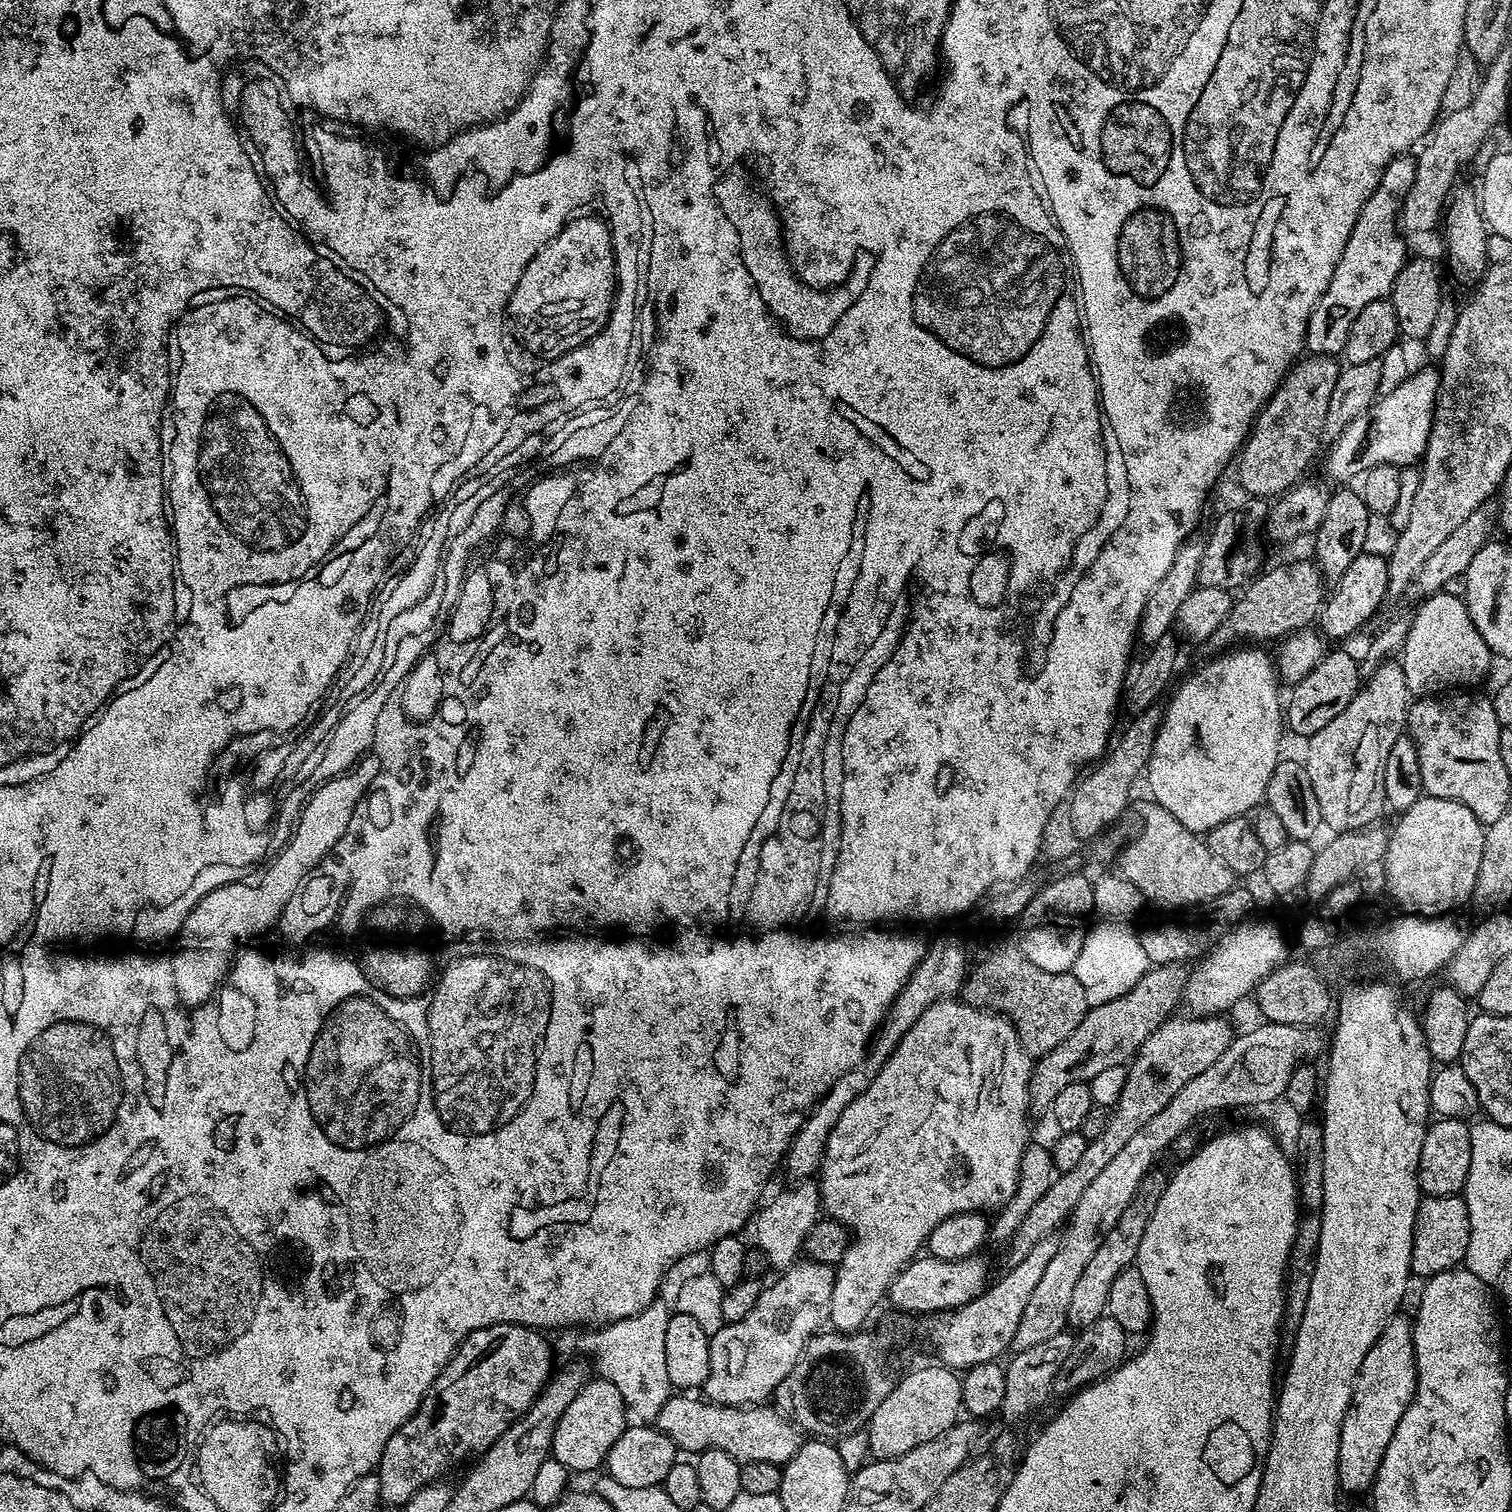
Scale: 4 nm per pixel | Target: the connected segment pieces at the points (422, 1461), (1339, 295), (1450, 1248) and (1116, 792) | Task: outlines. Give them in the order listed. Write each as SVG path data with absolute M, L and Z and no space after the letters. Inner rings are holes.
M491 1324L482 1330L474 1330L462 1341L452 1355L452 1361L430 1386L422 1398L418 1410L386 1442L386 1450L378 1465L380 1477L380 1503L389 1509L410 1502L418 1490L427 1484L437 1483L448 1472L451 1464L460 1464L471 1452L483 1454L495 1440L508 1429L508 1425L524 1415L524 1412L544 1391L554 1372L552 1348L541 1333L521 1324Z
M1405 154L1395 156L1382 170L1382 178L1378 186L1374 186L1374 194L1366 198L1366 206L1358 214L1358 222L1350 230L1350 238L1346 242L1346 250L1342 250L1342 258L1338 258L1338 266L1334 266L1334 274L1330 278L1330 286L1322 298L1314 306L1314 310L1308 319L1308 332L1304 335L1304 346L1309 353L1317 356L1339 357L1346 346L1346 334L1350 334L1350 326L1354 326L1354 318L1370 302L1391 297L1394 278L1398 278L1398 270L1402 270L1405 260L1409 259L1410 252L1404 243L1404 237L1400 235L1398 217L1400 208L1404 204L1406 194L1410 194L1410 186L1414 186L1414 174L1416 173L1416 156Z
M1463 1195L1459 1196L1424 1196L1418 1206L1416 1225L1414 1226L1414 1246L1412 1247L1412 1276L1429 1278L1440 1272L1463 1265L1466 1246L1470 1242L1470 1214L1466 1210Z
M1152 705L1137 713L1132 720L1107 754L1073 787L1070 794L1068 803L1072 825L1082 842L1095 839L1096 834L1125 810L1134 782L1143 775L1152 757L1157 732L1163 724L1163 709Z

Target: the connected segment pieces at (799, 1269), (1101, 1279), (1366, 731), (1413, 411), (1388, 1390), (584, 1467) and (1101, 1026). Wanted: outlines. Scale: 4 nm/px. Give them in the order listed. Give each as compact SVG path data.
M800 1258L777 1276L780 1277L769 1288L767 1285L761 1291L754 1310L750 1310L746 1318L742 1318L737 1324L724 1324L717 1332L711 1333L708 1342L710 1374L702 1389L703 1395L711 1403L722 1404L725 1408L763 1405L767 1401L764 1399L775 1388L777 1391L788 1379L788 1375L800 1361L800 1355L803 1354L808 1341L829 1323L830 1298L834 1298L834 1282L836 1281L833 1265L819 1264L816 1260Z
M1149 1171L1144 1177L1136 1199L1126 1206L1126 1210L1122 1210L1122 1218L1114 1222L1110 1234L1102 1238L1102 1246L1098 1246L1097 1252L1090 1257L1086 1270L1082 1270L1082 1278L1078 1278L1078 1283L1074 1286L1074 1294L1070 1297L1068 1310L1067 1323L1073 1329L1086 1329L1097 1318L1105 1315L1110 1298L1110 1286L1114 1286L1114 1278L1118 1278L1118 1274L1124 1268L1131 1268L1135 1265L1138 1246L1142 1246L1142 1234L1146 1234L1146 1226L1150 1222L1152 1211L1156 1208L1156 1203L1159 1202L1160 1195L1164 1193L1169 1182L1167 1175L1163 1176L1162 1173L1156 1171Z
M1389 658L1383 664L1377 664L1371 669L1372 673L1367 673L1366 679L1361 683L1360 691L1354 694L1354 698L1350 702L1350 706L1346 706L1346 710L1342 710L1342 714L1338 714L1338 718L1334 718L1334 722L1330 722L1330 726L1322 726L1322 730L1318 730L1318 734L1307 737L1304 748L1304 756L1302 755L1302 763L1306 770L1306 775L1310 777L1310 786L1314 786L1314 794L1318 798L1318 810L1320 811L1320 819L1323 827L1326 829L1333 828L1333 833L1343 833L1358 831L1360 829L1369 828L1375 825L1380 819L1379 816L1386 812L1384 799L1386 798L1386 790L1382 786L1382 778L1386 775L1386 758L1390 755L1394 742L1398 742L1398 738L1405 735L1406 725L1408 723L1408 706L1410 703L1410 693L1406 686L1406 674L1404 673L1404 665L1399 659Z
M1435 367L1413 371L1396 389L1372 401L1372 405L1334 441L1328 452L1328 476L1336 482L1352 482L1374 466L1392 464L1398 469L1415 465L1423 457L1430 438L1440 374Z
M1404 1314L1393 1316L1392 1321L1382 1330L1378 1342L1370 1346L1370 1354L1362 1358L1362 1366L1358 1370L1358 1378L1354 1386L1354 1394L1350 1406L1344 1415L1340 1427L1340 1445L1338 1446L1338 1470L1340 1471L1339 1491L1367 1493L1378 1474L1378 1466L1386 1454L1386 1446L1390 1446L1390 1438L1394 1438L1394 1430L1406 1414L1410 1402L1416 1397L1416 1349L1412 1346L1412 1324Z
M599 1378L589 1379L584 1389L574 1398L574 1402L566 1406L554 1430L551 1459L562 1462L562 1466L566 1466L572 1474L592 1472L595 1468L603 1469L614 1442L618 1442L629 1424L630 1413L624 1407L622 1394L618 1394L618 1386Z
M1182 964L1152 966L1126 994L1110 1002L1091 1005L1082 1022L1078 1022L1074 1034L1035 1061L1028 1087L1031 1107L1051 1109L1054 1098L1058 1098L1065 1086L1074 1086L1074 1082L1087 1084L1110 1066L1127 1065L1146 1038L1150 1038L1150 1034L1179 1009L1176 1008L1179 1004L1181 1007L1189 975L1189 969Z

